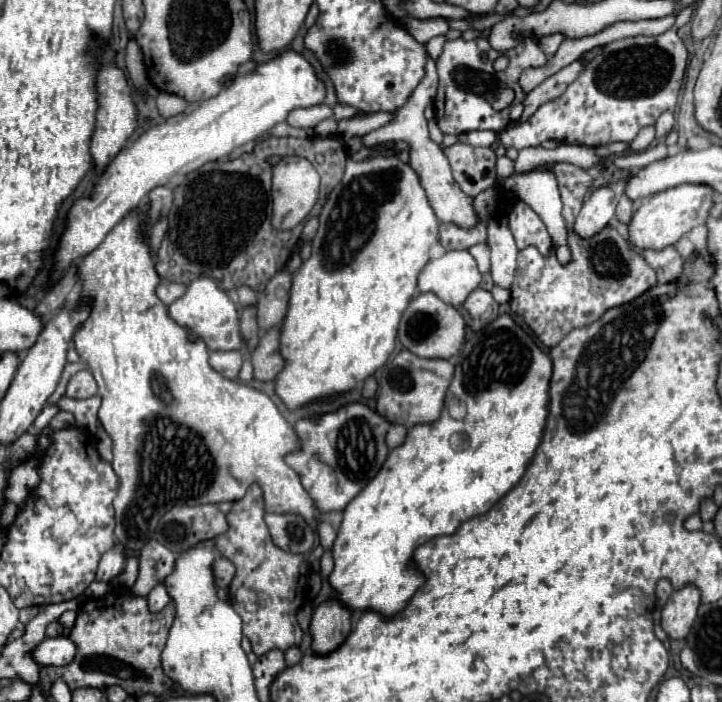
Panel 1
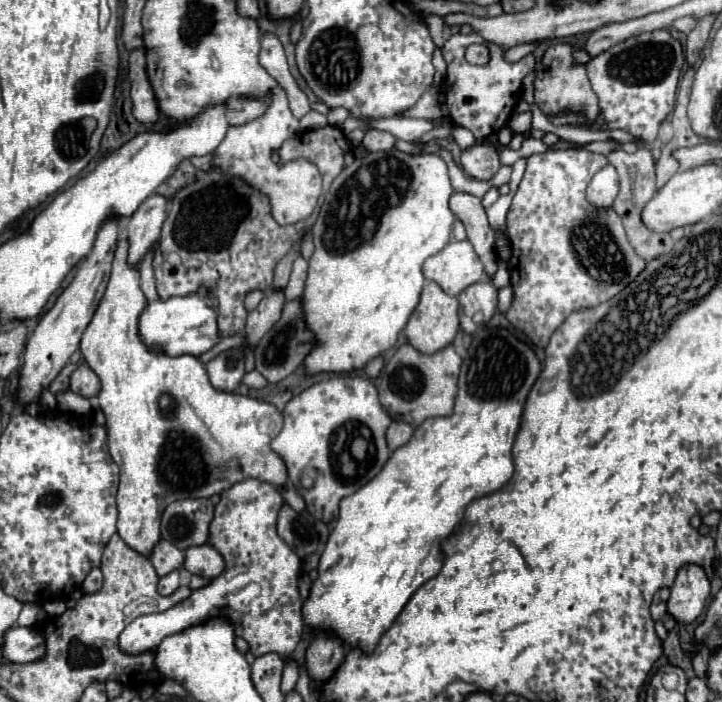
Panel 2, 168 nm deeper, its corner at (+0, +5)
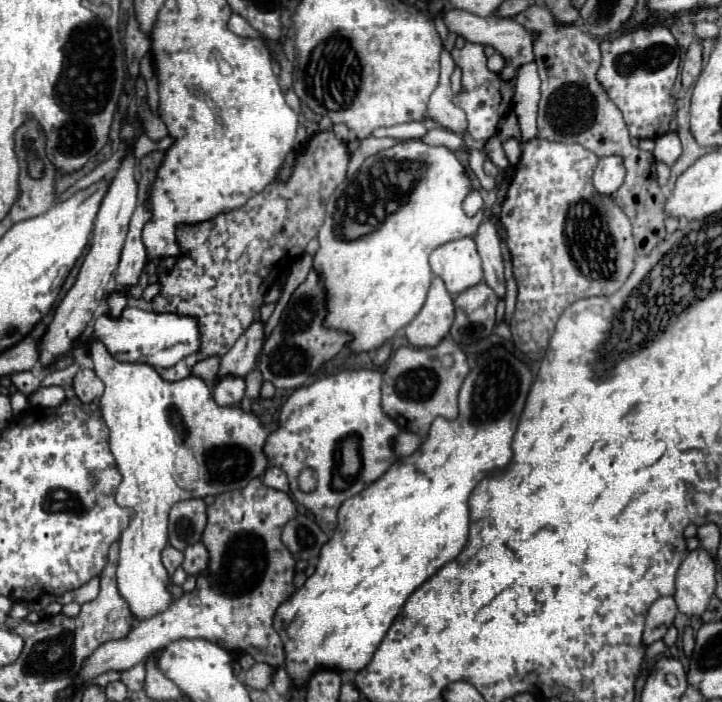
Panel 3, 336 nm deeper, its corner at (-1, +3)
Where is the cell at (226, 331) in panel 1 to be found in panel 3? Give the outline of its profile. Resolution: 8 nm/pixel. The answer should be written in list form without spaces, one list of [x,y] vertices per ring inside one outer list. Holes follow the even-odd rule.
[[[126,308],[120,318],[100,316],[94,324],[94,338],[100,338],[108,352],[122,362],[142,362],[154,368],[170,368],[184,356],[198,352],[200,348],[200,324],[194,316],[182,316],[172,312],[146,312],[140,308]]]

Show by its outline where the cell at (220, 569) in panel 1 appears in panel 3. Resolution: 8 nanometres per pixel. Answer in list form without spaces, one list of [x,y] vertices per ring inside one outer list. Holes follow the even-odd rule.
[[[202,542],[198,544],[192,544],[190,548],[184,550],[184,562],[182,562],[182,568],[192,574],[192,576],[198,576],[202,570],[208,568],[208,562],[210,562],[210,554],[206,550],[206,546]]]

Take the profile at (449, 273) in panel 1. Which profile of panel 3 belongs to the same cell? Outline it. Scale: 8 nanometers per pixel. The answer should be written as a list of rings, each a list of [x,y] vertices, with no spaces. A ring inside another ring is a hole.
[[[460,238],[438,246],[430,254],[430,266],[432,274],[444,280],[452,296],[482,282],[482,264],[472,238]]]

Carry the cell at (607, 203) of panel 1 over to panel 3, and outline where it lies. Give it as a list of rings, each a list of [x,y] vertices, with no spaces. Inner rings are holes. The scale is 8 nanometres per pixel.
[[[618,156],[600,158],[598,168],[594,170],[594,176],[592,176],[596,192],[604,194],[604,196],[610,196],[622,186],[622,180],[624,180],[622,160]]]

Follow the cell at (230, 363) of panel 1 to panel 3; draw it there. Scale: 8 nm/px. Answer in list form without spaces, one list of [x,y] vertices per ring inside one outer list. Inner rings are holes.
[[[218,376],[212,386],[212,396],[220,406],[238,404],[244,396],[244,378],[240,376]]]

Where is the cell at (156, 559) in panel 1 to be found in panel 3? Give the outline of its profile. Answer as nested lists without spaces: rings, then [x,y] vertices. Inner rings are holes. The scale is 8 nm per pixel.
[[[166,546],[164,550],[162,550],[162,564],[164,564],[164,568],[168,570],[168,574],[172,576],[174,574],[174,570],[182,564],[182,552],[180,550],[176,550],[174,546]]]

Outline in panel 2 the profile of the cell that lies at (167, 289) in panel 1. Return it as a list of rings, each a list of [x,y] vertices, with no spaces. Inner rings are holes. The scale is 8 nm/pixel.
[[[147,252],[145,258],[141,260],[141,290],[147,296],[147,300],[157,300],[157,290],[155,290],[155,278],[153,278],[153,268],[151,268],[153,252]]]

